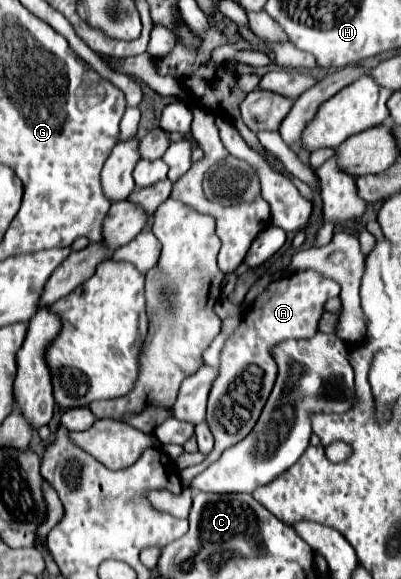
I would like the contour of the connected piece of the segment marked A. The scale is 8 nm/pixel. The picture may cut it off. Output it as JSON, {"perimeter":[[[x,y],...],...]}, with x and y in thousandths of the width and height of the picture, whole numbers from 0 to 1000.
{"perimeter":[[[738,468],[718,478],[698,478],[678,485],[638,520],[613,534],[608,554],[594,572],[564,589],[564,599],[549,613],[549,651],[534,658],[519,686],[519,720],[514,731],[539,758],[529,782],[499,800],[474,810],[454,813],[454,827],[474,831],[494,817],[504,817],[519,803],[529,803],[559,775],[603,762],[628,737],[638,734],[658,696],[673,686],[683,668],[693,634],[678,617],[678,603],[698,589],[718,585],[768,585],[793,575],[793,554],[808,541],[808,527],[823,513],[848,506],[848,492],[808,478],[793,468]]]}

